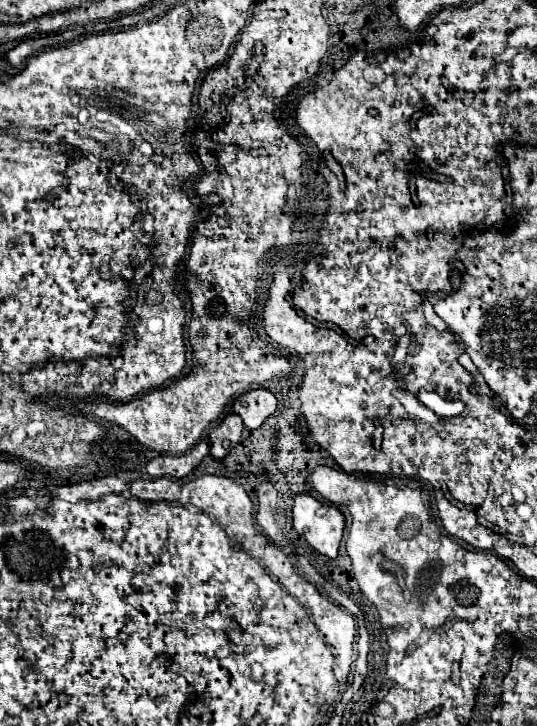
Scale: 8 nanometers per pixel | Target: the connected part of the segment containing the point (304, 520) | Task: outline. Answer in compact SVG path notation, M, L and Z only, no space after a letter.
M308 494L294 498L294 530L308 540L308 544L328 558L338 556L338 546L344 530L344 516L336 506L318 502Z

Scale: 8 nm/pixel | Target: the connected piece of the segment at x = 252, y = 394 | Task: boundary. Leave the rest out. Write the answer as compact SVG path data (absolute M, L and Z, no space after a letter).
M258 388L258 390L250 390L246 394L242 394L236 402L234 402L234 414L242 416L244 426L250 430L256 430L264 424L264 420L268 416L272 416L276 412L276 398L272 392Z

